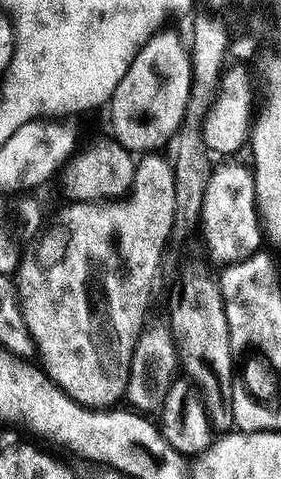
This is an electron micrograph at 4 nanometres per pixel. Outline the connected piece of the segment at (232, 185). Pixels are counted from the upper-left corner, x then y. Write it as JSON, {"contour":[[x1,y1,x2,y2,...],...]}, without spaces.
{"contour":[[222,160,213,167,211,178,204,192,203,208,200,223,200,235,206,241,210,254,221,264,239,262,248,256,259,253,261,242,264,242,263,222,257,208,256,188,254,187,254,171,245,162,238,160]]}

